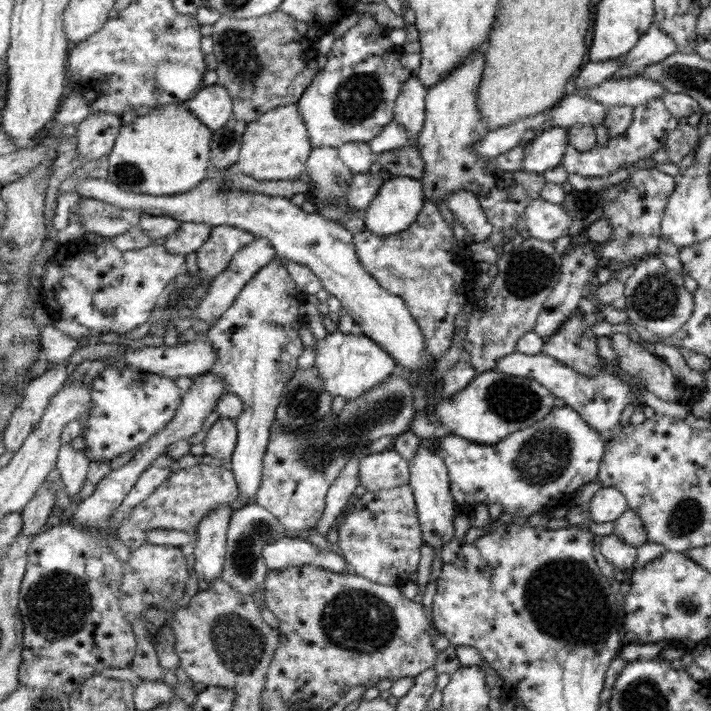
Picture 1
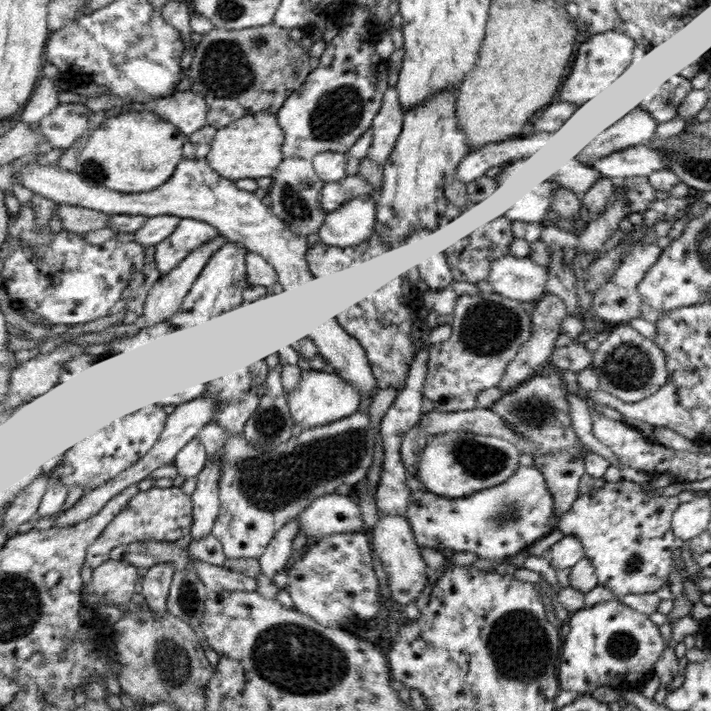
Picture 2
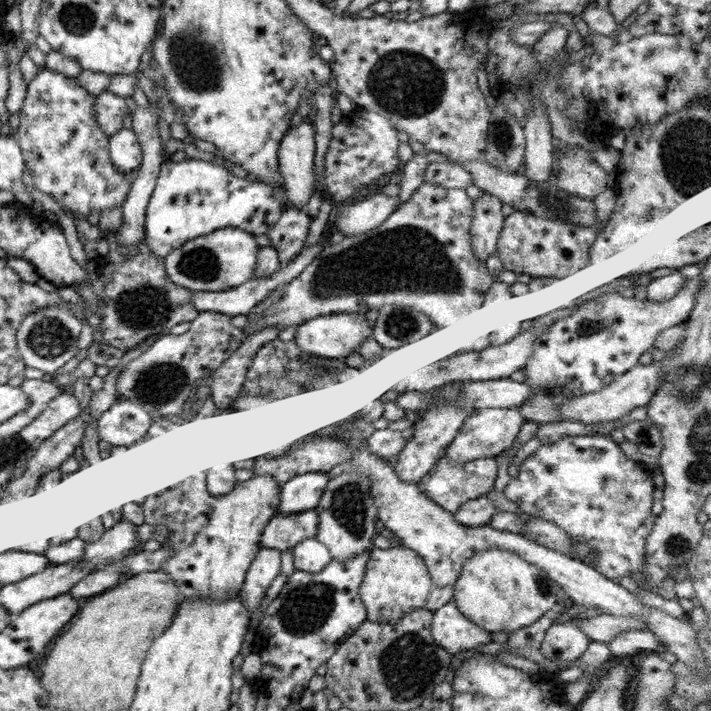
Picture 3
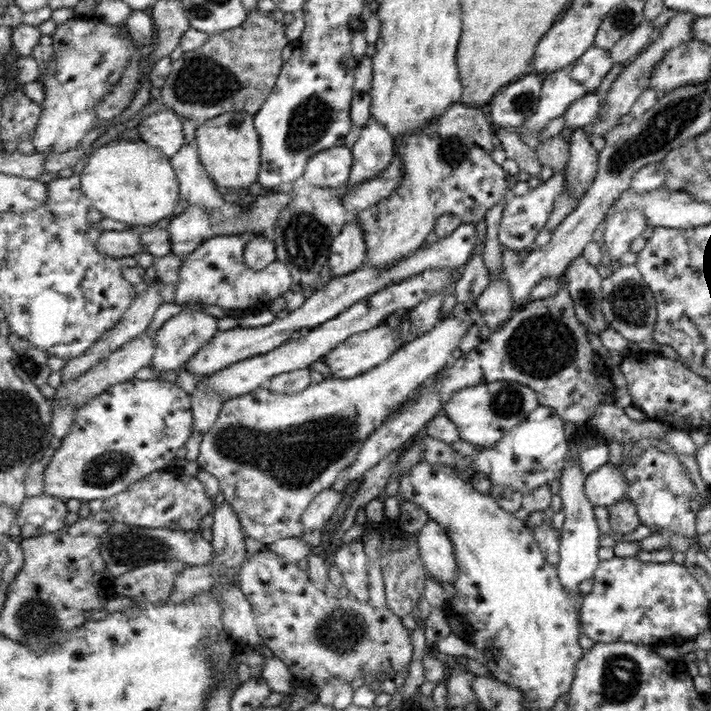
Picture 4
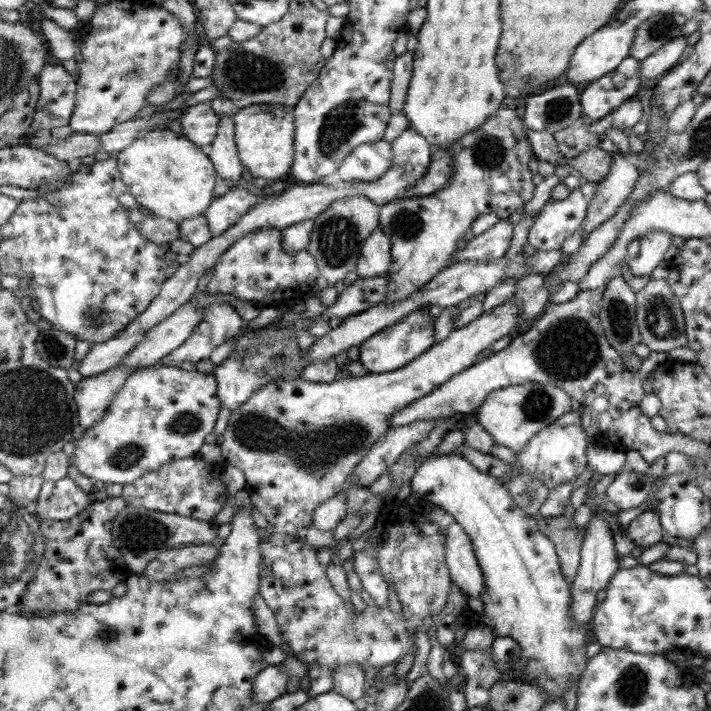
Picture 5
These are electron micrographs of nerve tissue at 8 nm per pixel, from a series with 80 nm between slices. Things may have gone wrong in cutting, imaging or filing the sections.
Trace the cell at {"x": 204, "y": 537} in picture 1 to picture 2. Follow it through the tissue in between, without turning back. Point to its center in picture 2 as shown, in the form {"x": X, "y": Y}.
{"x": 157, "y": 584}

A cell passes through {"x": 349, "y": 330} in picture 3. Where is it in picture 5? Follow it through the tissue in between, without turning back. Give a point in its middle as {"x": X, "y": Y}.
{"x": 399, "y": 345}

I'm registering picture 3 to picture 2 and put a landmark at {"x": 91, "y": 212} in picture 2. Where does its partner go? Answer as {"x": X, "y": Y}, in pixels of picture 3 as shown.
{"x": 551, "y": 547}

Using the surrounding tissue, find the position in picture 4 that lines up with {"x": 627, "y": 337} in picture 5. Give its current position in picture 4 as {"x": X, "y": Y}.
{"x": 599, "y": 330}

